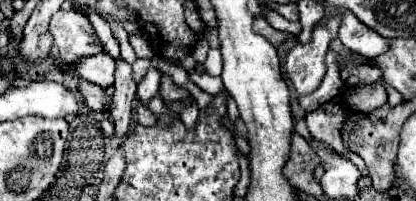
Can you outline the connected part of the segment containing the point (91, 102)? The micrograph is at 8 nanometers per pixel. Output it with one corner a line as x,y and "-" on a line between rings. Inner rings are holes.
79,80
75,84
77,92
81,94
83,102
91,108
91,110
97,110
101,112
103,110
103,96
105,96
105,90
93,82
87,82
87,80

